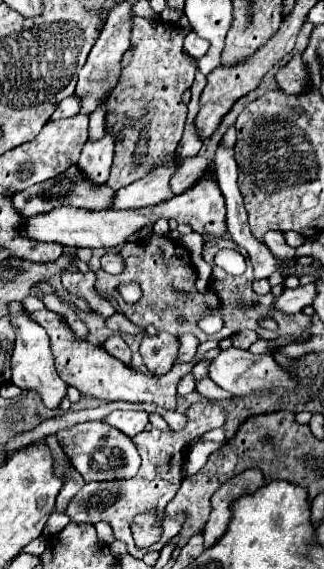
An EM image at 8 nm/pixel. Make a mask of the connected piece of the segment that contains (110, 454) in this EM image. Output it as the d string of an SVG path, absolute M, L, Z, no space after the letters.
M91 421L91 423L79 423L73 427L67 427L63 431L57 431L57 441L63 449L63 453L69 457L73 467L83 475L85 481L107 481L107 479L127 479L135 477L141 459L135 451L135 445L127 435L119 435L113 427L107 427L103 421Z

